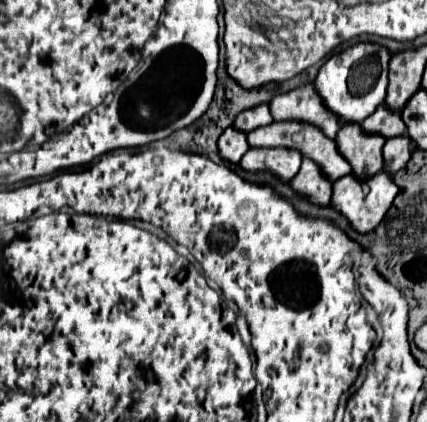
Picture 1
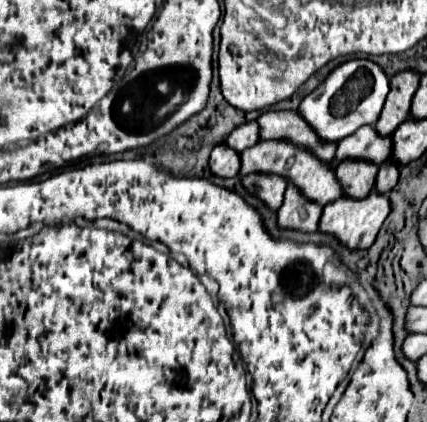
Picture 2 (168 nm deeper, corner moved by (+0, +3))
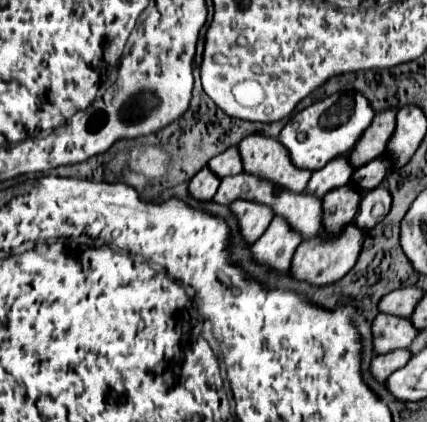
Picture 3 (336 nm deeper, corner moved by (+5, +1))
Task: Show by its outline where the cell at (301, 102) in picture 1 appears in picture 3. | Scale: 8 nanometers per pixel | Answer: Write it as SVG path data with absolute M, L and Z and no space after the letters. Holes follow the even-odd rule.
M250 134L244 138L244 142L240 142L238 148L246 172L270 178L288 190L304 190L312 176L312 170L300 170L298 166L292 166L292 160L288 160L288 150L284 150L276 138L266 134Z

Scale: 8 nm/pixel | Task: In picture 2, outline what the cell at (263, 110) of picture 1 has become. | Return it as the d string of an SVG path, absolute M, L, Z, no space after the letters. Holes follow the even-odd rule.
M249 122L249 124L243 124L241 128L237 128L233 134L229 134L225 144L241 154L245 148L255 146L257 140L259 140L259 126L257 126L257 122Z

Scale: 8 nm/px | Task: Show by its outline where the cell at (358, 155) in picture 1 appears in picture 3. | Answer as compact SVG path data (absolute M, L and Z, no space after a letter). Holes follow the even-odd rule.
M350 184L334 188L322 198L322 206L324 206L322 228L326 232L336 234L340 226L346 226L356 218L360 206L360 192Z

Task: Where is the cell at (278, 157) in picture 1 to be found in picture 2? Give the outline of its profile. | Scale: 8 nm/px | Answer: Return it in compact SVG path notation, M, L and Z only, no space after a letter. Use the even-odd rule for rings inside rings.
M247 176L241 180L245 190L253 196L257 196L261 202L265 202L267 208L279 210L283 204L283 194L285 194L285 180L281 176Z

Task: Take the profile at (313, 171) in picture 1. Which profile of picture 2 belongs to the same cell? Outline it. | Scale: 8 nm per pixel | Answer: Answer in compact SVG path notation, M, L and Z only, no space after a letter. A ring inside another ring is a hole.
M287 188L283 206L277 212L277 226L281 230L301 230L301 232L315 232L321 218L321 208L317 204L309 204L297 192L297 188Z

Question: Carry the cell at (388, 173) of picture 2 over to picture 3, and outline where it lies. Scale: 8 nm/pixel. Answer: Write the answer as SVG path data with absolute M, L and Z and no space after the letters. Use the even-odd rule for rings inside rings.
M386 184L368 190L362 196L362 202L360 202L360 210L358 210L358 216L356 216L356 226L368 228L368 230L374 228L388 214L390 204L392 204L392 196L388 194Z

